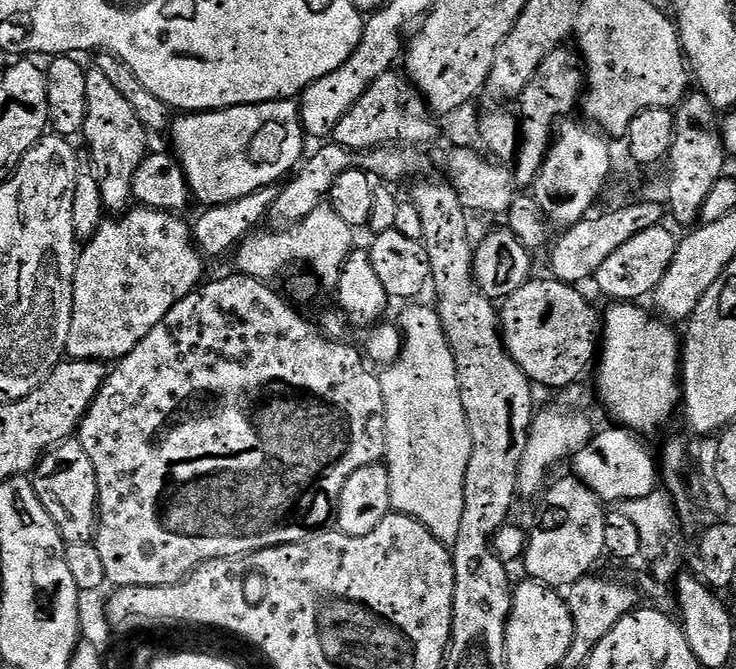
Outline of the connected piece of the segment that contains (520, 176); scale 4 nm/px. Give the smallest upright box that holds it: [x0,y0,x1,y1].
[514,46,586,190]

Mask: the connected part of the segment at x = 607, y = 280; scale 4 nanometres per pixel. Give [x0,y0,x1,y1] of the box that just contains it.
[594,226,677,302]

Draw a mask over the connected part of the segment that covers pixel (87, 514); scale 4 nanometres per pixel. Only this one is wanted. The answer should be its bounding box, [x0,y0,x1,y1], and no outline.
[30,438,98,543]

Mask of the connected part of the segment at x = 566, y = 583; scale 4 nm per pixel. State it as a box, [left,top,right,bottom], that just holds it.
[522,476,605,590]

